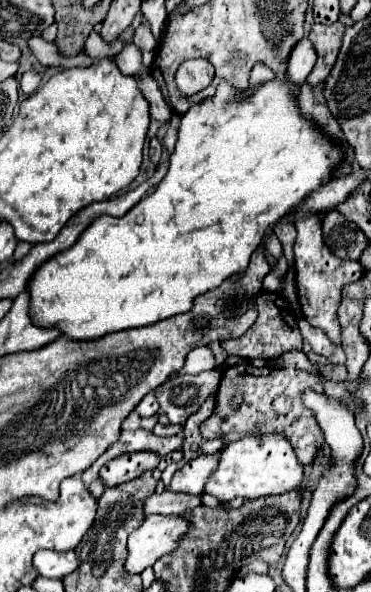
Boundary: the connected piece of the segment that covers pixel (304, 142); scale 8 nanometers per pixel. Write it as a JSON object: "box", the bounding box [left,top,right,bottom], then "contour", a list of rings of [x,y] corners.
{"box":[28,37,342,341],"contour":[[[304,37],[288,61],[290,85],[274,79],[260,85],[250,99],[242,99],[242,93],[230,93],[230,85],[222,85],[216,97],[192,105],[182,115],[170,169],[156,191],[124,217],[102,215],[94,219],[70,249],[50,257],[34,271],[28,281],[32,323],[54,327],[72,341],[94,341],[108,333],[146,327],[188,313],[198,295],[216,289],[230,275],[244,273],[266,229],[318,189],[330,177],[334,165],[342,161],[338,145],[318,137],[290,97],[292,85],[306,81],[316,60],[311,41]]]}

